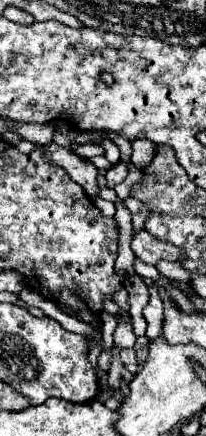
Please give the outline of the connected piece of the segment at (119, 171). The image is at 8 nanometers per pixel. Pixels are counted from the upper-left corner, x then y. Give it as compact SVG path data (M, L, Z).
M117 163L117 165L113 165L107 173L105 173L105 179L107 179L107 185L113 189L117 183L121 183L123 179L127 177L127 165L123 165L123 163Z

